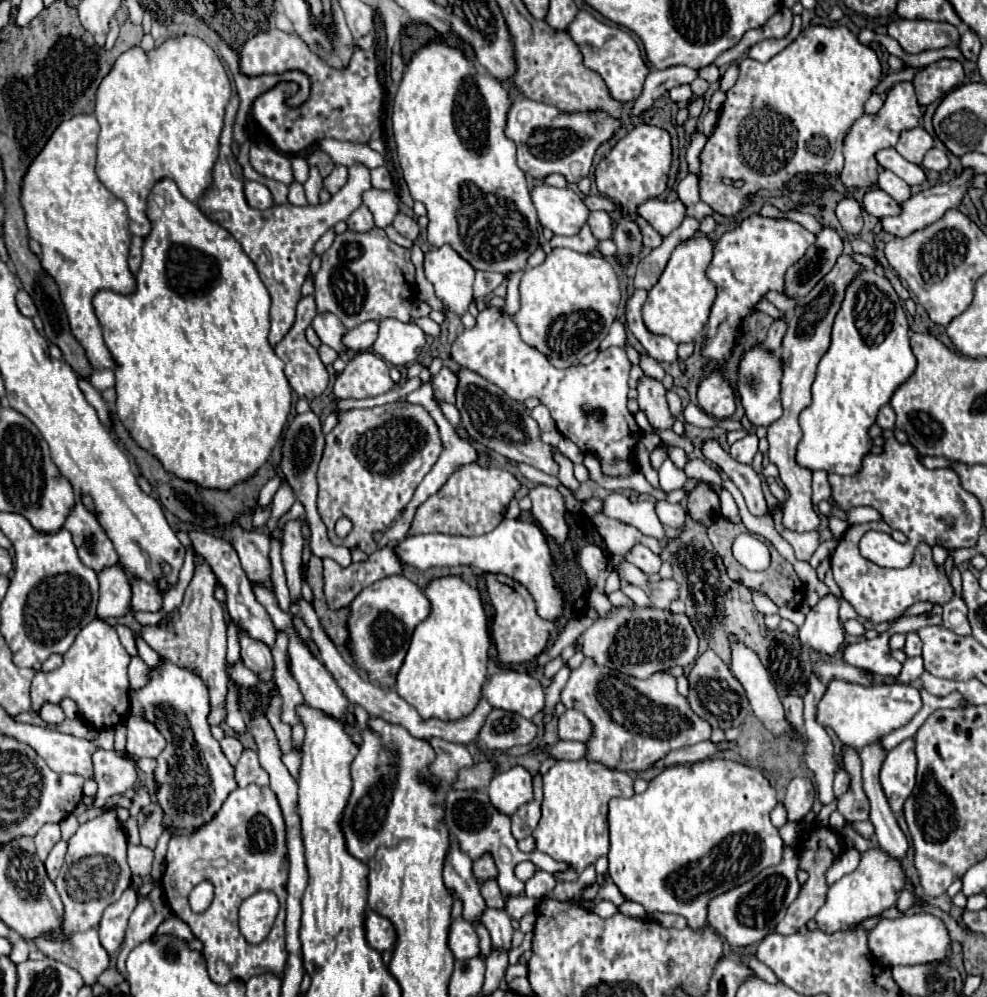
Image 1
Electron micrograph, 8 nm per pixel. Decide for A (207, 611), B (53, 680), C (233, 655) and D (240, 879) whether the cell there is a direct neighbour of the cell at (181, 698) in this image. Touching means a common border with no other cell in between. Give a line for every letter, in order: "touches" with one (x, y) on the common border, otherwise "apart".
A: touches (200, 679)
B: touches (129, 702)
C: apart
D: touches (209, 821)

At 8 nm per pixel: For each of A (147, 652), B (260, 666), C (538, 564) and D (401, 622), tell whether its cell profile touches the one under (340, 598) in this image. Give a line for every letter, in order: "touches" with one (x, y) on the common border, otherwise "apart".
A: apart
B: apart
C: touches (397, 558)
D: touches (372, 584)

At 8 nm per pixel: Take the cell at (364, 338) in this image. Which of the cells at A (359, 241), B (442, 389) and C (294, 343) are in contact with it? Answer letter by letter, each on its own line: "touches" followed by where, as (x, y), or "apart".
A: touches (363, 322)
B: apart
C: apart

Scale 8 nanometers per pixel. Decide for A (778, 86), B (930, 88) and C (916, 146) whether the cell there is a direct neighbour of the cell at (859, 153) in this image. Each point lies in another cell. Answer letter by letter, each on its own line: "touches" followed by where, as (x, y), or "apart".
A: touches (856, 120)
B: touches (915, 95)
C: touches (903, 131)

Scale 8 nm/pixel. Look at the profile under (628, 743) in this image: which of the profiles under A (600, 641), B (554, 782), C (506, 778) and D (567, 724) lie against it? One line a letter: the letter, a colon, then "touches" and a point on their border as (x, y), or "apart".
A: touches (620, 671)
B: touches (607, 767)
C: apart
D: touches (587, 718)

